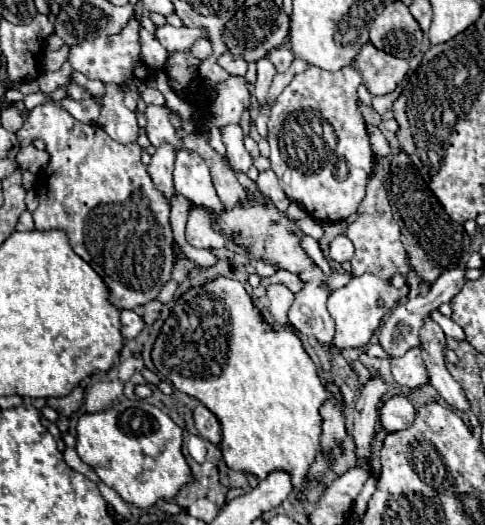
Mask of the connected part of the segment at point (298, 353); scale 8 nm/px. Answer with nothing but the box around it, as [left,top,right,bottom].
[151,275,327,491]

